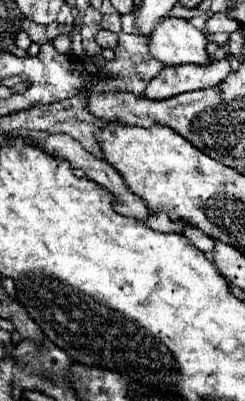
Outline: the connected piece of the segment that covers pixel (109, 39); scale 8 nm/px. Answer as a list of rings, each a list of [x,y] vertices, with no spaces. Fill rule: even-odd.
[[[100,30],[96,42],[98,42],[102,48],[110,48],[110,50],[114,50],[114,48],[118,46],[118,34],[108,32],[108,30]]]

